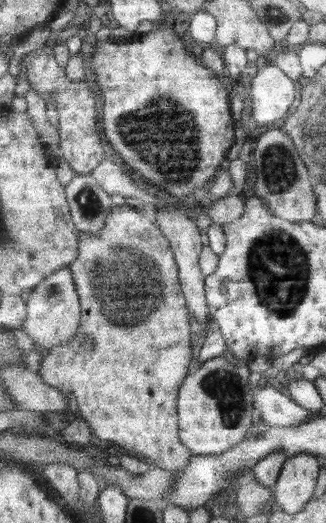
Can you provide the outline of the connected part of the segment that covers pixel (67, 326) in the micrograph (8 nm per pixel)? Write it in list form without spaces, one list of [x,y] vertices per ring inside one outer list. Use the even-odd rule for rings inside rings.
[[[65,267],[41,282],[27,298],[28,314],[23,330],[34,339],[42,354],[54,347],[64,346],[77,336],[83,308],[72,270]]]

